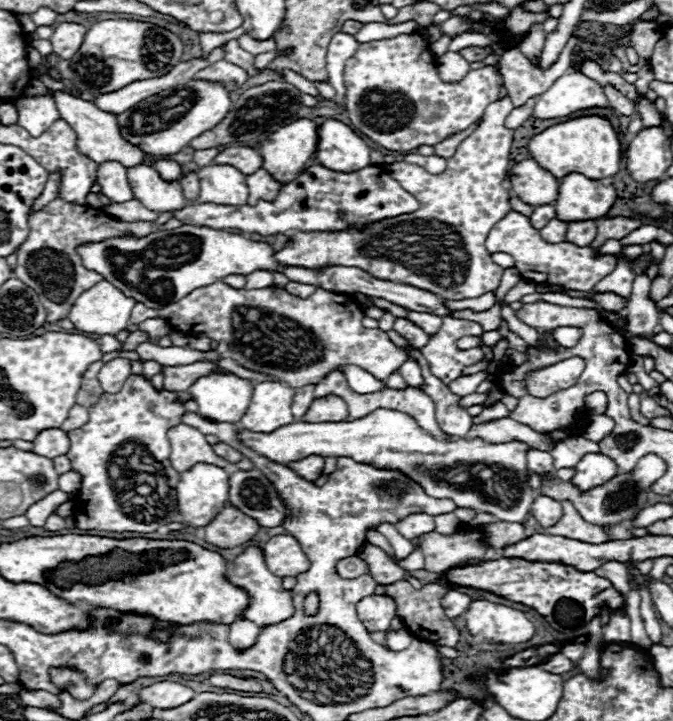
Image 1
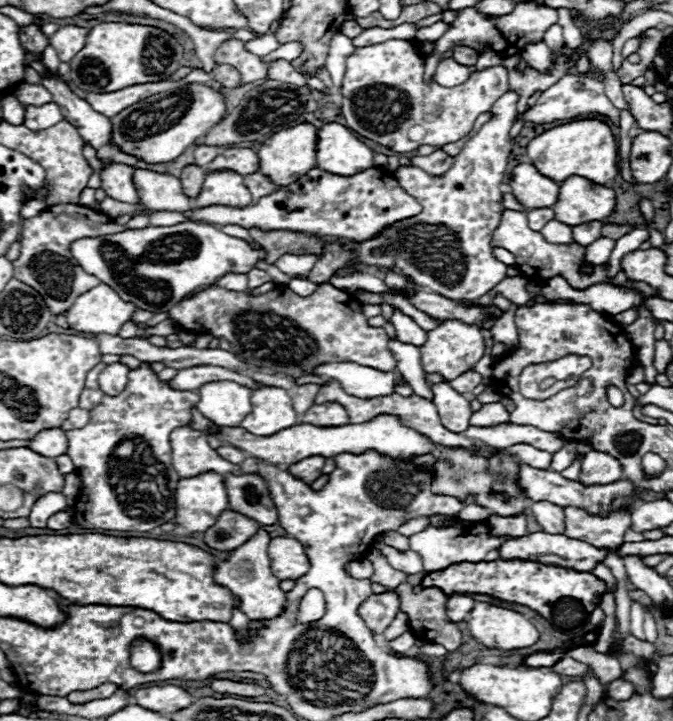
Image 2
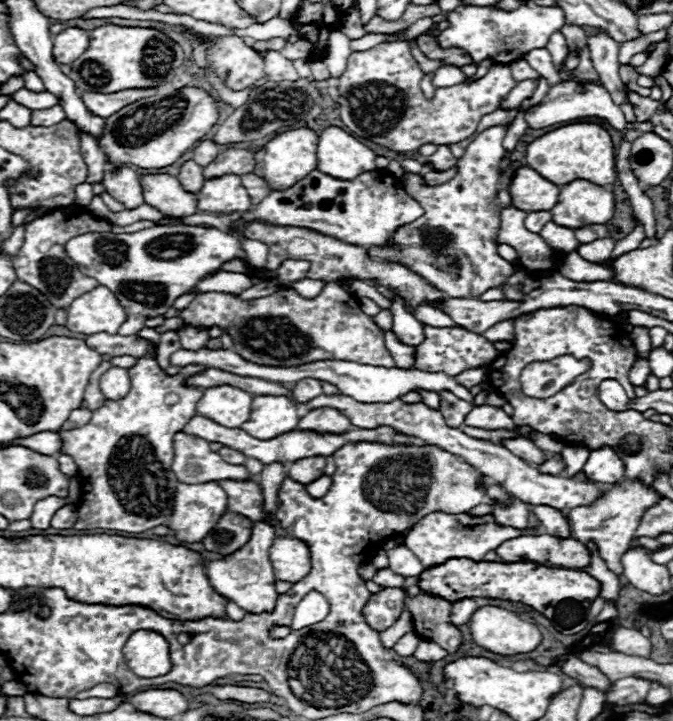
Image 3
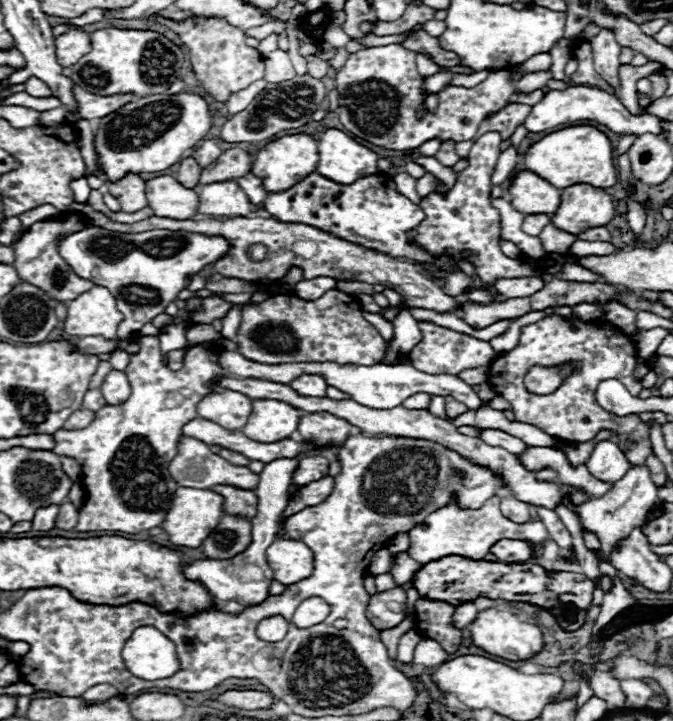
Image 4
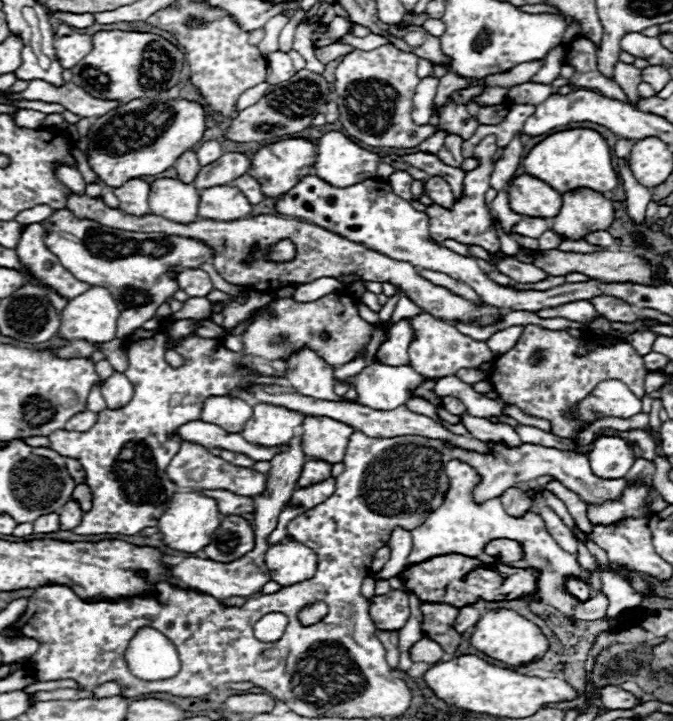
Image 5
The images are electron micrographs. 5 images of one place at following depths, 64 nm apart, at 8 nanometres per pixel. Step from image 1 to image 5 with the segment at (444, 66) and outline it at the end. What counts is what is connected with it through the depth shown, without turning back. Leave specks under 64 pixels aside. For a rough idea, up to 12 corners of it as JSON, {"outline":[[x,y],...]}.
{"outline":[[428,76],[418,84],[412,120],[428,124],[440,78]]}

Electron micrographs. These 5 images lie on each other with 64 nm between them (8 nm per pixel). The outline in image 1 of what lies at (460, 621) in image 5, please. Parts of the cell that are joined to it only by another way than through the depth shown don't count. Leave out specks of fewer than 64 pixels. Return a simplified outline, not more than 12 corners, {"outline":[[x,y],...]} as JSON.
{"outline":[[454,588],[442,598],[448,618],[462,616],[472,598]]}

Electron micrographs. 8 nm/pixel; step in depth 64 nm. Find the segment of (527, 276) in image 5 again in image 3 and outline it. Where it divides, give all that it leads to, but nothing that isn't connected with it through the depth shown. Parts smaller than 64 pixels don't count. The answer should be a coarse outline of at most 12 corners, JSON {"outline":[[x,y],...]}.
{"outline":[[506,126],[480,132],[456,176],[402,188],[424,208],[390,246],[450,298],[502,285],[521,300],[525,272],[496,252]]}

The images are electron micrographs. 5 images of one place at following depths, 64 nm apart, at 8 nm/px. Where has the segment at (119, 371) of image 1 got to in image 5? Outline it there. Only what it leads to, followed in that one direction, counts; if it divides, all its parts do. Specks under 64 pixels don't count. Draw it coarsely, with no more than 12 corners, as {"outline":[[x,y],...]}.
{"outline":[[122,372],[102,384],[108,408],[122,408],[132,398],[132,384]]}

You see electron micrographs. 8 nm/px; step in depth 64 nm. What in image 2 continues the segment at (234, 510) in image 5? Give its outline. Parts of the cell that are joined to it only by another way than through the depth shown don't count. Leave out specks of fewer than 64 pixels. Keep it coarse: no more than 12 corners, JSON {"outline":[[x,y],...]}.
{"outline":[[228,474],[232,510],[260,526],[278,508],[260,474]]}

